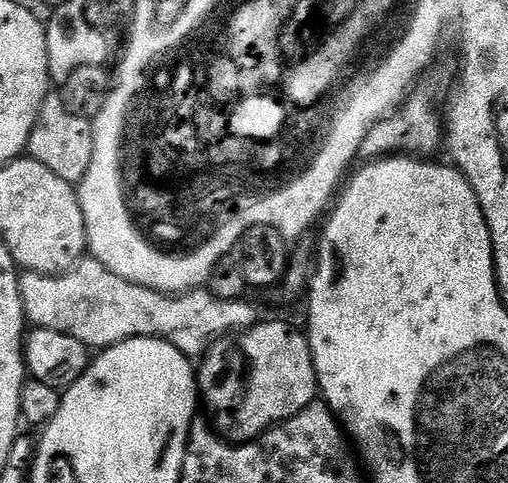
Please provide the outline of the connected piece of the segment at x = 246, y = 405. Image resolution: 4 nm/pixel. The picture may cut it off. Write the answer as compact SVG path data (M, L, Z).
M258 322L246 330L236 331L217 339L206 350L198 367L198 393L211 414L213 428L227 442L249 442L302 411L316 401L317 373L310 352L308 337L285 322Z

